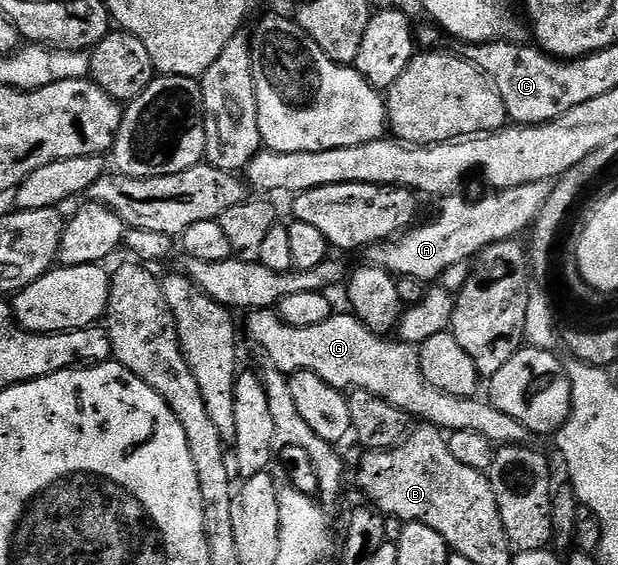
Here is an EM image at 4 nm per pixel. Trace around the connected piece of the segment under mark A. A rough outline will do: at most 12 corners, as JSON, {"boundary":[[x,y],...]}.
{"boundary":[[551,182],[451,195],[438,214],[364,253],[427,283],[525,234]]}

